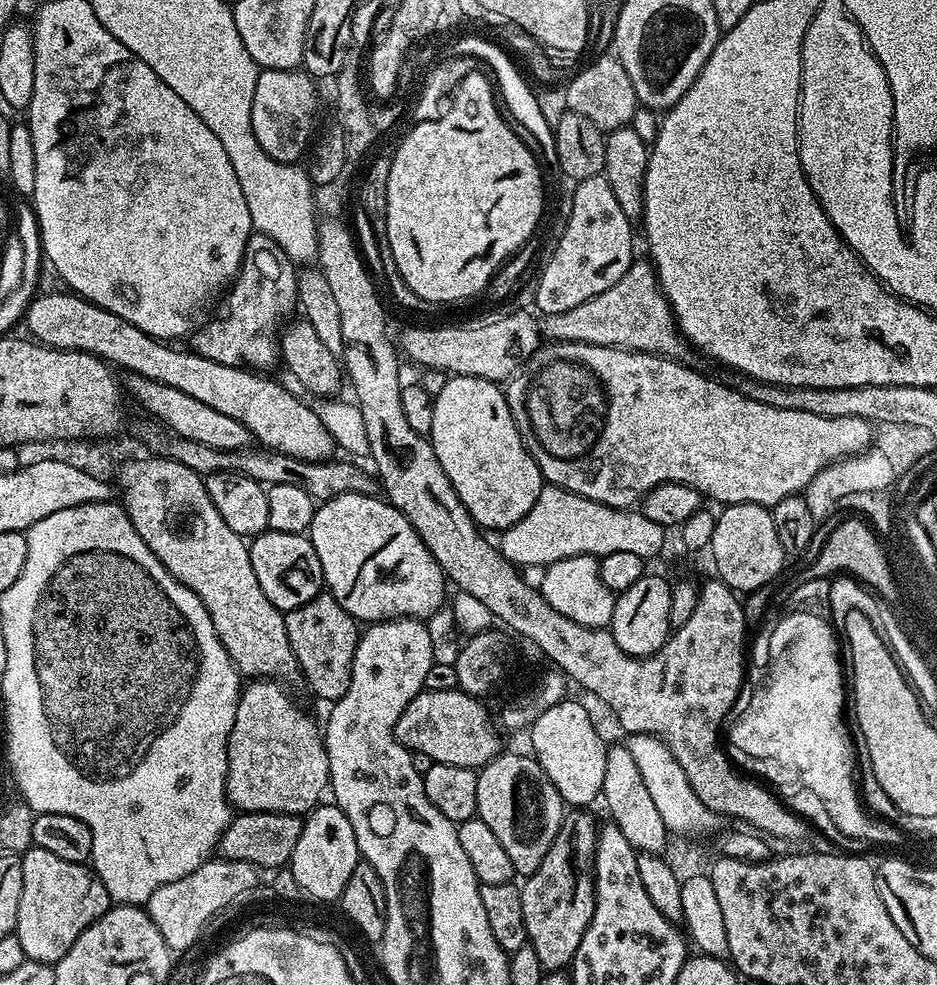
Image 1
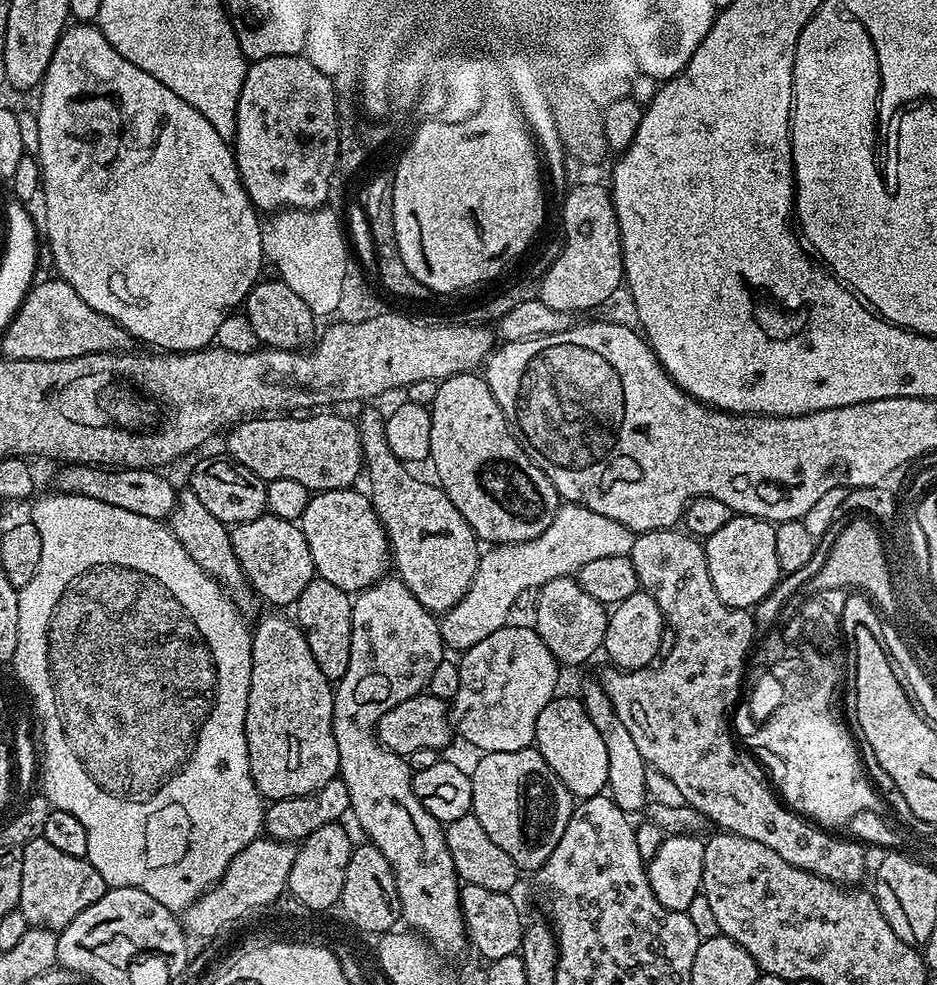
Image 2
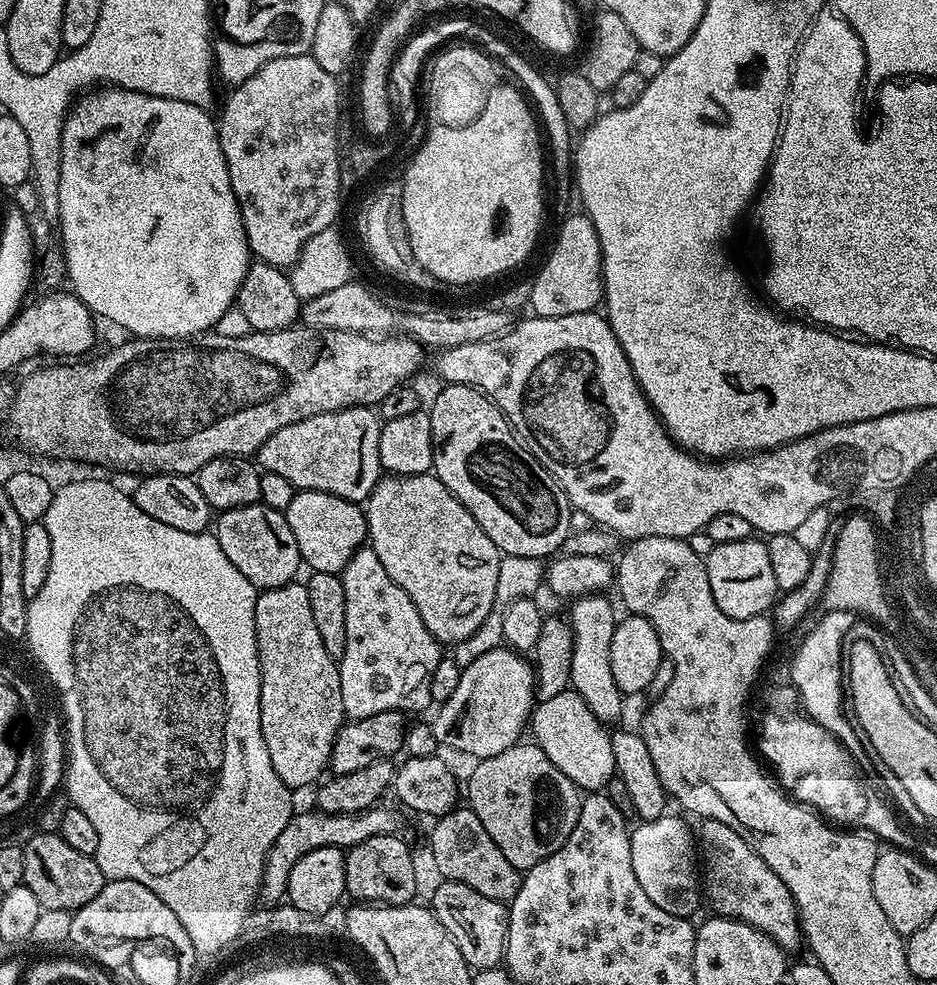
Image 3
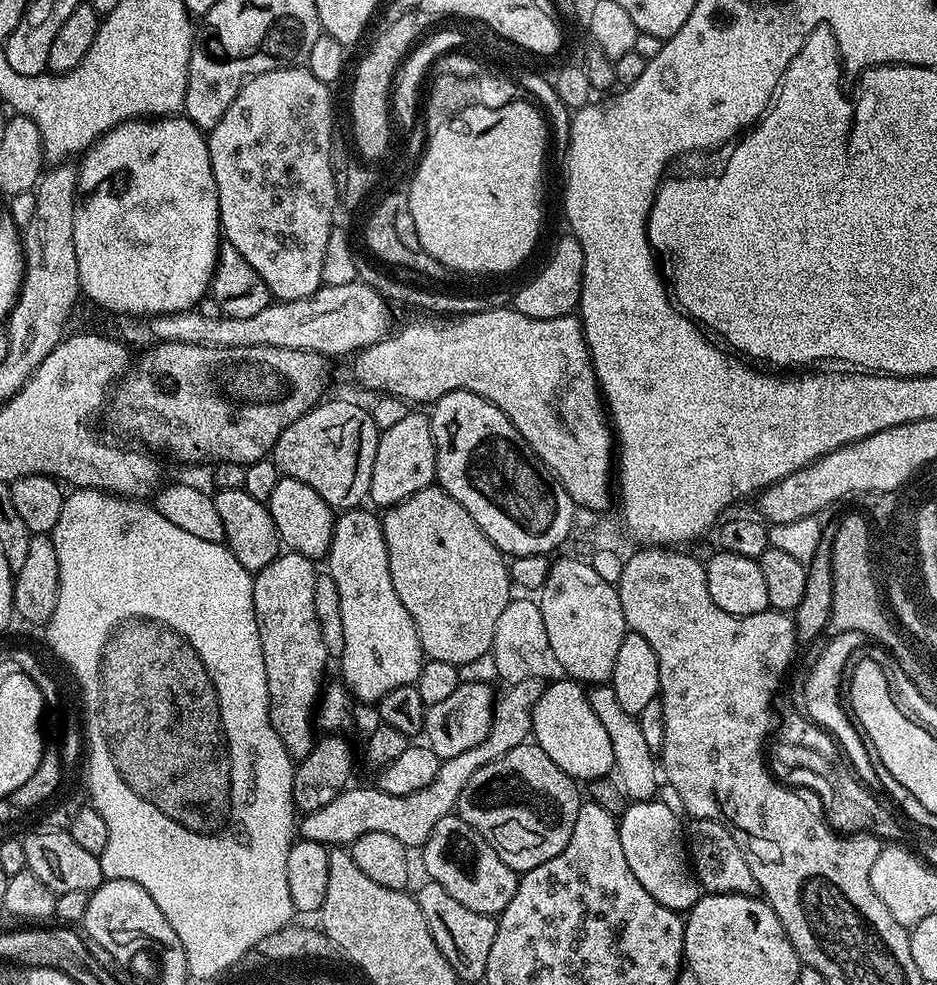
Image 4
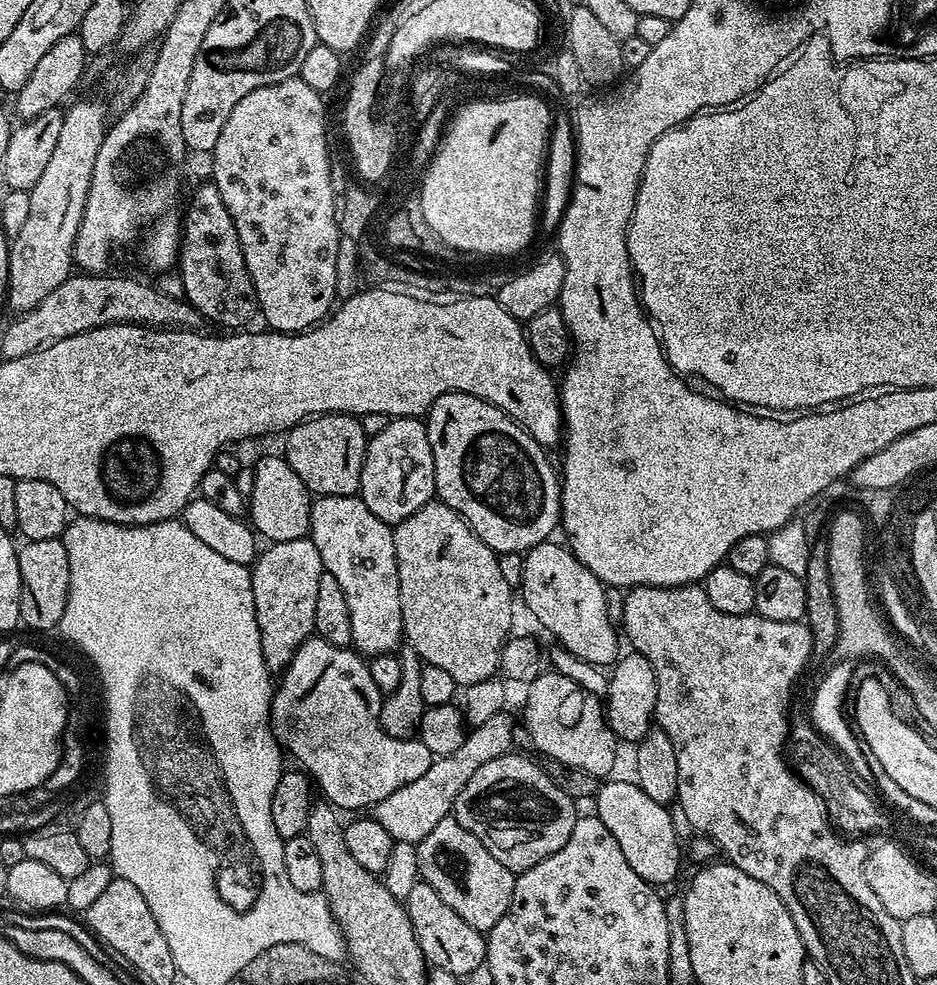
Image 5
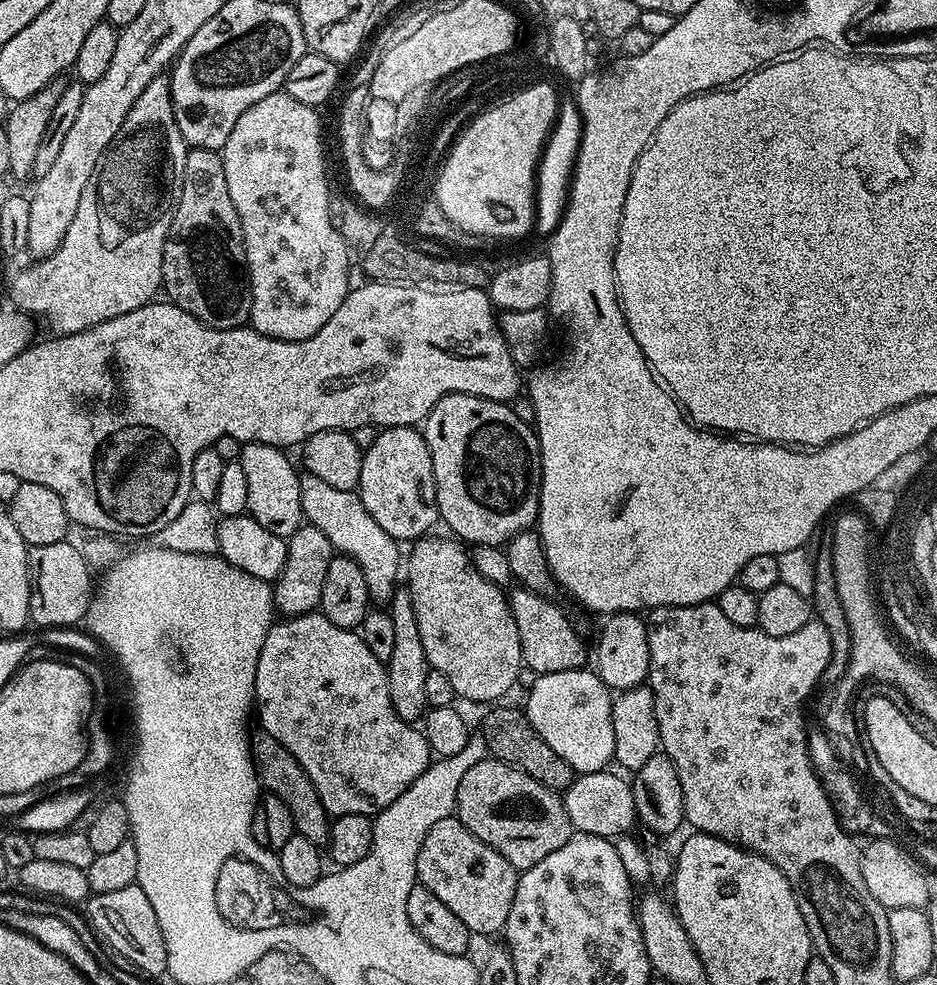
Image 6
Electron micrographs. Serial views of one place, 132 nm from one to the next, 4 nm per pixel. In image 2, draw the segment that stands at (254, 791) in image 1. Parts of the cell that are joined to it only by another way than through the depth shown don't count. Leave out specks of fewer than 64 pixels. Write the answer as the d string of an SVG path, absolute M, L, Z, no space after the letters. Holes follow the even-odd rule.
M264 616L260 620L257 628L251 629L252 634L252 669L250 670L250 694L246 698L246 750L250 758L250 774L254 778L254 786L258 786L261 796L265 801L285 800L286 798L298 798L311 792L317 792L319 788L324 788L326 782L337 779L340 771L338 762L338 742L334 742L334 726L332 725L332 715L334 714L334 684L318 670L318 662L314 662L314 654L310 654L310 646L306 646L306 638L302 634L300 625L295 619L284 616Z

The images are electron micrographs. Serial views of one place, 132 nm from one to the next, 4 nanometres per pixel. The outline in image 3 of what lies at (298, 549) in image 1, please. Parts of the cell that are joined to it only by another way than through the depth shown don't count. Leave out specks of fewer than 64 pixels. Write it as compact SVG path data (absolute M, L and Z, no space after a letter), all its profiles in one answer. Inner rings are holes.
M259 503L231 508L220 512L217 517L214 534L218 538L218 546L222 546L222 554L238 566L241 574L250 578L256 589L286 586L297 579L296 571L302 568L300 551L294 530L290 530L290 522L286 522L283 512Z

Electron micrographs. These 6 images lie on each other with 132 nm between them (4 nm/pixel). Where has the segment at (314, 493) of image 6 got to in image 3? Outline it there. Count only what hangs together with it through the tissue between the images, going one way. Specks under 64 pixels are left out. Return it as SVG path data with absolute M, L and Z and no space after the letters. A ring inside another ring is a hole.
M371 546L356 551L339 578L346 594L346 650L338 661L345 717L361 720L370 714L408 710L415 700L430 701L428 679L442 659L442 645L426 630L406 590L386 574Z

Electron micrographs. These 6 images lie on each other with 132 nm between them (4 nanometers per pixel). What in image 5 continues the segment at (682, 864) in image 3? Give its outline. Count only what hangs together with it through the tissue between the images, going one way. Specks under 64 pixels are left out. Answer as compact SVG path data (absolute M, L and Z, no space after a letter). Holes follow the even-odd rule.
M631 779L611 780L599 785L594 797L594 814L614 834L618 846L622 846L622 854L626 854L626 862L630 862L630 870L638 878L653 886L670 883L680 872L682 844L676 841L676 824L667 812L669 809L650 798Z

